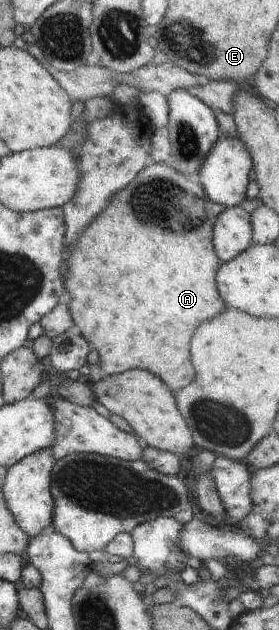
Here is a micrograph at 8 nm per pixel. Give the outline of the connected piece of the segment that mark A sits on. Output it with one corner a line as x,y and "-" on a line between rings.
154,161
137,173
128,187
118,190
110,198
106,209
95,215
94,219
83,229
83,233
80,232
79,236
69,245
69,252
66,253
63,263
65,267
65,300
73,323
80,329
81,335
87,339
92,349
98,351
99,365
103,374
115,376
131,369
146,369
162,379
174,393
178,389
190,385
190,381
194,379
194,367
192,367
190,351
188,351
192,333
200,321
216,317
218,313
222,313
228,307
217,290
216,272
222,261
212,245
213,225
218,214
224,208
223,205
213,202
206,195
204,188
197,183
197,180
181,174
169,162

